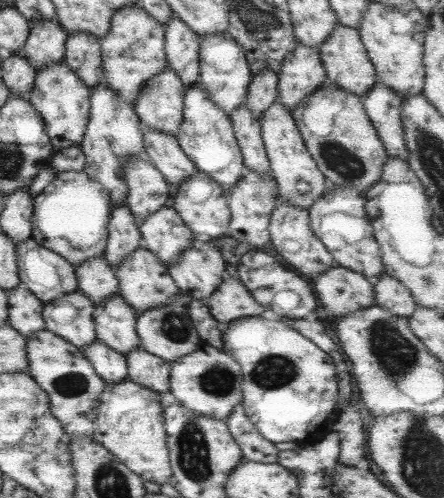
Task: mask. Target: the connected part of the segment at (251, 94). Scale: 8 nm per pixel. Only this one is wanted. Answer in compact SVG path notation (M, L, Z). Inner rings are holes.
M267 66L252 76L251 83L248 85L245 105L259 118L277 100L278 79L277 73Z

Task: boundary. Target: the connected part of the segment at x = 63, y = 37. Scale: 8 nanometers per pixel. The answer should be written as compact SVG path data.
M42 18L31 25L28 38L19 50L38 69L63 61L69 33L57 19Z

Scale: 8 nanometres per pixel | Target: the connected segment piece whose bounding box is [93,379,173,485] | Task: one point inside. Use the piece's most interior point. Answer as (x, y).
(143, 450)

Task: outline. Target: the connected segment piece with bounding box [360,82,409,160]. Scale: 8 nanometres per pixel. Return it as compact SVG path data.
M376 82L367 92L366 98L362 98L360 102L364 107L364 113L377 130L386 154L407 160L409 152L405 145L400 118L403 99L385 84Z

